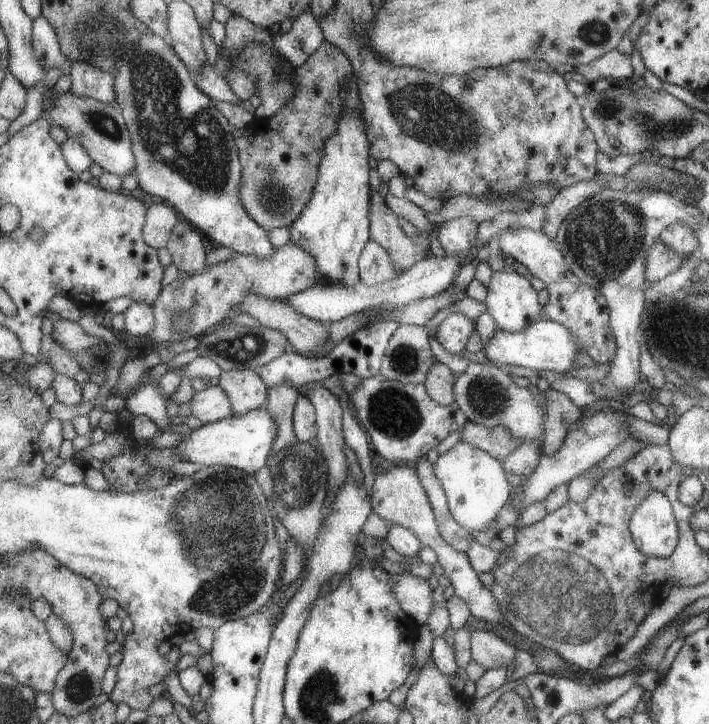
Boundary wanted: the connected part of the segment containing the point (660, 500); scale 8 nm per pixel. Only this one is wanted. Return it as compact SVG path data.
M652 491L633 512L629 529L643 555L670 556L679 541L679 528L668 493Z

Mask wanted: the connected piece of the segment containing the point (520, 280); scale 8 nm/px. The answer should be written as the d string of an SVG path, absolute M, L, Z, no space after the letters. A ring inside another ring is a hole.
M511 267L493 271L487 286L485 300L487 312L495 320L496 328L515 333L536 323L542 314L542 306L538 303L538 293L530 285L528 278L520 275Z

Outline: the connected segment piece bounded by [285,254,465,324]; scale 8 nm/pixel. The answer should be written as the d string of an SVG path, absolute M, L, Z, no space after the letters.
M446 254L442 258L430 255L391 281L384 281L375 285L358 282L352 287L320 282L313 287L305 288L303 291L290 295L285 301L308 318L330 324L355 312L366 311L384 303L396 305L398 308L419 298L436 296L452 285L464 265L456 255Z

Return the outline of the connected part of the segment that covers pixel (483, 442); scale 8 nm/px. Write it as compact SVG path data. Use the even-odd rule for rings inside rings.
M472 421L465 424L460 441L490 453L490 456L497 457L501 462L522 442L509 428L500 425L490 428Z

